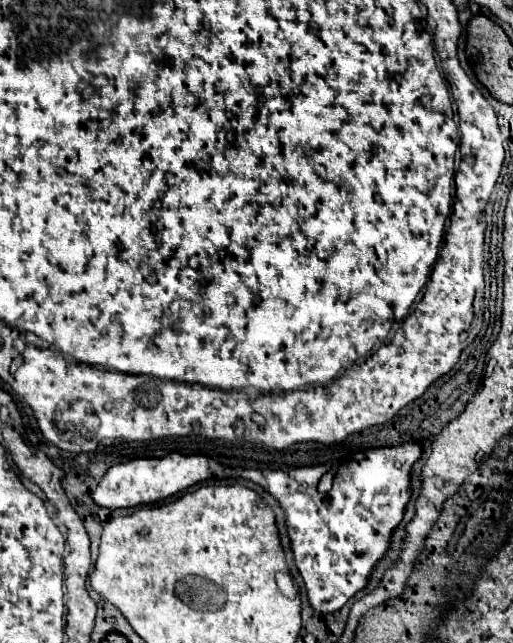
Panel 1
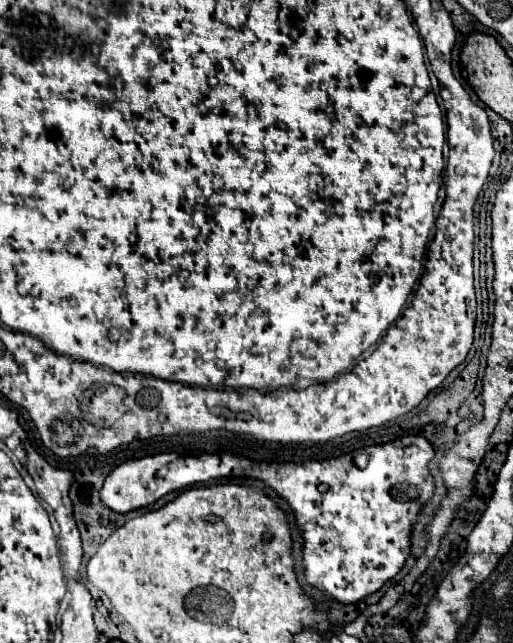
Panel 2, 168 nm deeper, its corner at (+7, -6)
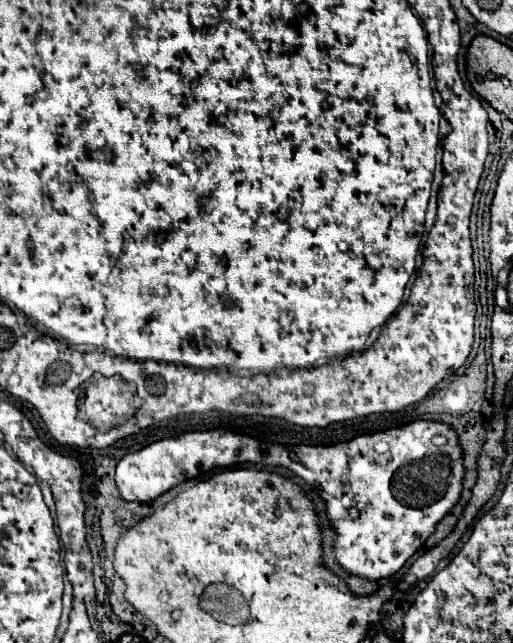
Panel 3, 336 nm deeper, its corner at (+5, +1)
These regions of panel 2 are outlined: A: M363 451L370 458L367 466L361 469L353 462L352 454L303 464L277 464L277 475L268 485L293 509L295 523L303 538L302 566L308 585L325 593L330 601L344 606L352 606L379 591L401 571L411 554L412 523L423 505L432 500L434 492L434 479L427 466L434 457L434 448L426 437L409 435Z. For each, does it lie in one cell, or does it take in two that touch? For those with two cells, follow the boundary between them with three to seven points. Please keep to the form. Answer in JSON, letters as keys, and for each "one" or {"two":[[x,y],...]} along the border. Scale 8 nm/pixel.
{"A":"one"}

